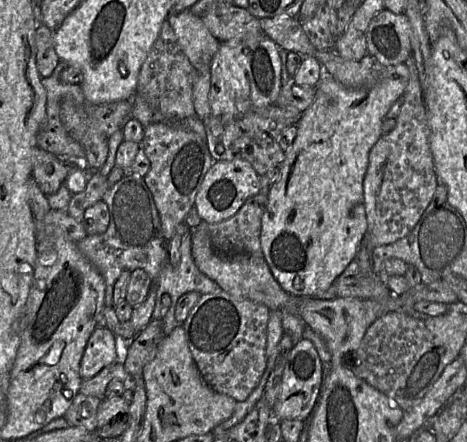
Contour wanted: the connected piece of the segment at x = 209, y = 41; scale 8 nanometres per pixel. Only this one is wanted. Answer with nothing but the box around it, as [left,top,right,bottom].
[167,9,221,73]

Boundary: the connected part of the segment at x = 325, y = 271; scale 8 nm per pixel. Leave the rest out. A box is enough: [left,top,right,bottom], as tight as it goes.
[260,63,409,297]

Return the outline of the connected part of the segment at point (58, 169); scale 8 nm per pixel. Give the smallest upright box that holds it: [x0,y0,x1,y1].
[32,147,68,196]

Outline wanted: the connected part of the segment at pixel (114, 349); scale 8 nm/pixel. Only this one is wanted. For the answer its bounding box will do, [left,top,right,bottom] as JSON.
[80,326,122,379]

